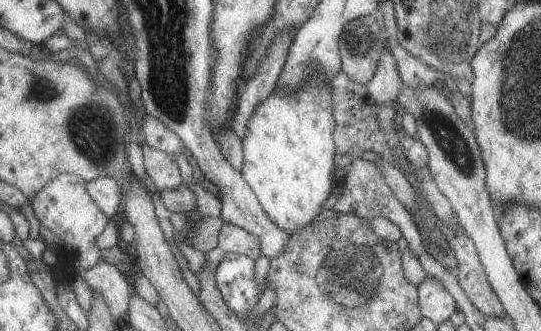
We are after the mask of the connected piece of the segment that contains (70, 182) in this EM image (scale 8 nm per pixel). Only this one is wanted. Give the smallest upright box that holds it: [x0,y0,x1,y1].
[32,173,137,288]

